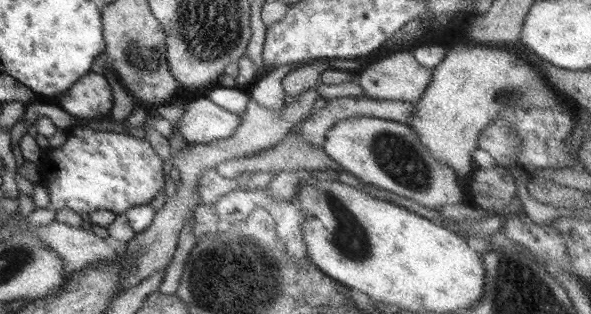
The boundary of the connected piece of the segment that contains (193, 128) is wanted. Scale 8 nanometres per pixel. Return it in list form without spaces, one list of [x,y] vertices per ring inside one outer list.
[[[198,98],[196,101],[188,103],[180,121],[174,124],[174,134],[177,131],[187,145],[210,144],[213,141],[230,137],[240,122],[240,116],[218,107],[210,98]]]

